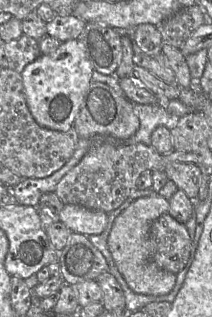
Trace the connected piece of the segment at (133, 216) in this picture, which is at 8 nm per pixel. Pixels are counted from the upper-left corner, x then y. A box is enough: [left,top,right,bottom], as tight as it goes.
[108,195,176,295]

